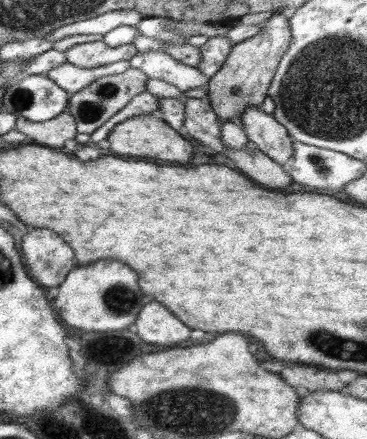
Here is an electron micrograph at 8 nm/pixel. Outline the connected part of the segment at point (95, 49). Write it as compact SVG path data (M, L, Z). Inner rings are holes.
M93 41L73 45L64 53L67 62L73 63L79 66L79 68L91 68L107 63L119 62L119 60L130 61L140 51L135 48L133 43L111 48L103 41Z

